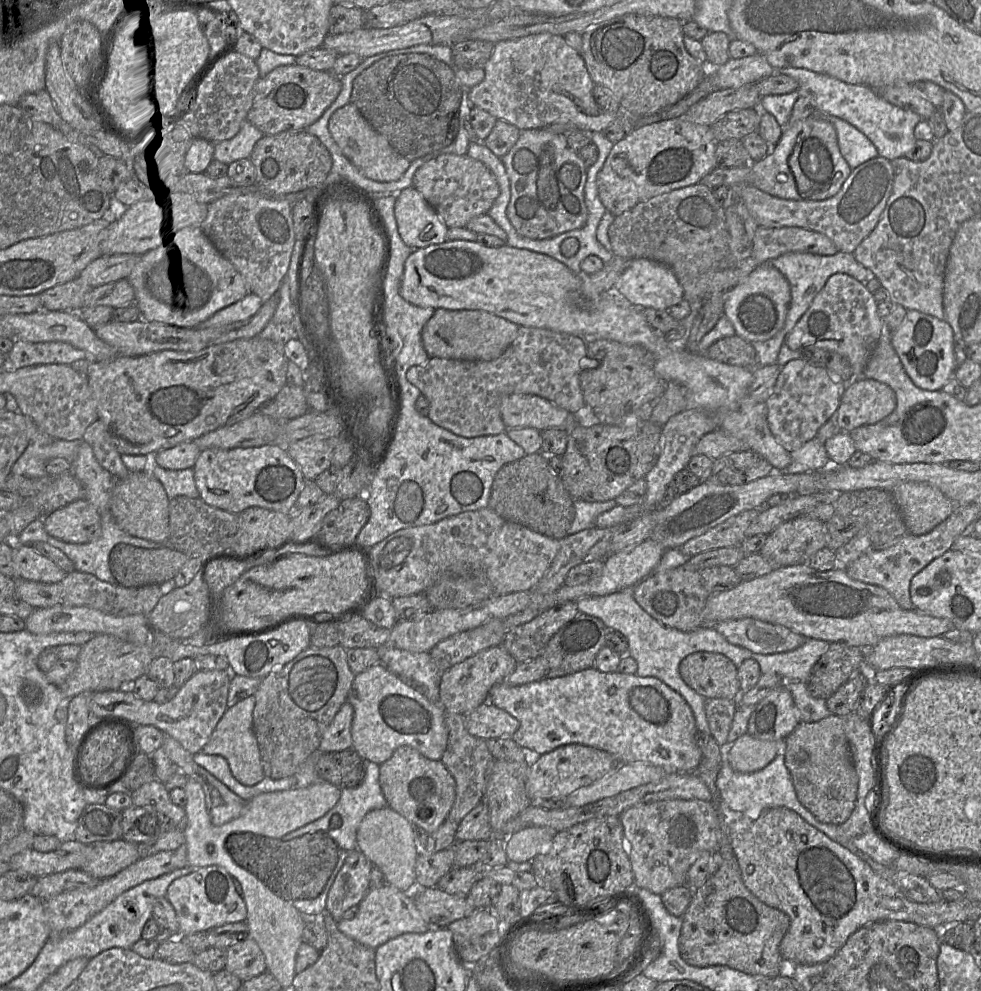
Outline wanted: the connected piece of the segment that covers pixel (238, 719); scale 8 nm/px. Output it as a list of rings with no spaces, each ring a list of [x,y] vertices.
[[[249,696],[234,706],[227,708],[211,734],[209,741],[199,752],[225,758],[233,776],[245,786],[253,786],[265,777],[258,742],[253,730],[254,707],[255,697]]]

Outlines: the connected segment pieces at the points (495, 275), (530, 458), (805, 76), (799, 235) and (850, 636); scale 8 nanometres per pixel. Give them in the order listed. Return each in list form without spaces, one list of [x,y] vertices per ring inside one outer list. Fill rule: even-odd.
[[[447,240],[441,244],[434,244],[425,248],[414,249],[414,251],[411,253],[411,255],[408,257],[408,259],[405,262],[404,274],[400,286],[400,295],[407,302],[419,307],[432,307],[434,309],[443,308],[448,310],[483,310],[492,313],[496,316],[505,318],[519,326],[543,328],[554,332],[566,333],[580,337],[586,342],[591,342],[595,339],[606,339],[606,340],[616,341],[622,344],[638,345],[644,347],[653,354],[655,359],[655,367],[654,367],[655,372],[666,384],[670,381],[674,381],[683,385],[686,388],[687,401],[688,401],[687,409],[695,408],[695,409],[701,409],[713,412],[715,411],[721,412],[719,416],[718,429],[723,429],[726,432],[734,435],[735,437],[744,441],[748,445],[749,447],[748,450],[751,450],[765,457],[776,469],[774,471],[775,473],[779,473],[781,470],[786,468],[791,463],[791,452],[787,451],[781,444],[778,443],[778,441],[775,439],[770,430],[767,421],[767,409],[765,402],[764,403],[756,402],[748,396],[748,388],[753,381],[753,368],[746,368],[738,365],[730,365],[713,360],[708,356],[706,356],[705,354],[697,354],[689,352],[685,347],[681,345],[682,343],[672,343],[667,339],[665,334],[662,334],[657,330],[653,329],[647,322],[644,314],[642,313],[642,309],[631,305],[625,299],[619,296],[616,292],[608,291],[602,294],[597,300],[589,300],[588,298],[585,297],[585,295],[582,292],[582,281],[583,281],[582,275],[577,275],[573,273],[563,263],[542,253],[537,253],[527,249],[520,249],[509,245],[489,247],[486,245],[479,244],[476,241]]]
[[[542,452],[526,454],[503,465],[495,474],[487,508],[502,518],[521,524],[545,536],[563,539],[574,519],[574,498],[548,464]]]
[[[785,68],[776,72],[794,78],[798,82],[797,91],[810,94],[818,112],[840,118],[856,127],[875,145],[878,156],[891,161],[904,157],[914,146],[916,142],[914,130],[922,117],[911,110],[889,103],[876,90],[803,68]]]
[[[758,226],[751,250],[751,257],[758,266],[788,252],[833,255],[838,249],[831,239],[820,232],[795,226],[779,228]]]
[[[807,564],[781,567],[761,577],[742,581],[729,590],[711,594],[702,611],[704,627],[713,627],[722,621],[742,618],[754,618],[782,625],[807,639],[824,640],[828,643],[842,642],[862,649],[870,649],[888,636],[909,634],[927,638],[940,637],[955,628],[948,619],[933,617],[916,609],[902,609],[886,589],[852,579],[841,566],[828,571],[818,571]]]

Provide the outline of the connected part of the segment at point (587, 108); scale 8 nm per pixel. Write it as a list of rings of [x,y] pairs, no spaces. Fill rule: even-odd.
[[[541,32],[495,42],[494,50],[483,69],[483,81],[469,89],[468,96],[472,107],[481,108],[521,131],[564,125],[591,134],[602,132],[619,116],[617,113],[603,110],[596,103],[592,94],[595,84],[585,61],[581,54],[566,42],[563,35]]]

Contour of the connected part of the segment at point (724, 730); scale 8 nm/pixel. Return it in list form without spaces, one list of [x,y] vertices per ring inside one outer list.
[[[710,698],[704,702],[710,732],[721,747],[728,747],[727,736],[737,708],[737,700]]]

